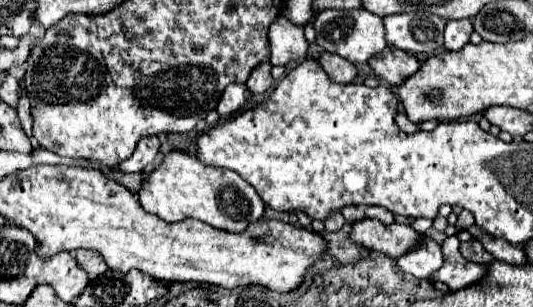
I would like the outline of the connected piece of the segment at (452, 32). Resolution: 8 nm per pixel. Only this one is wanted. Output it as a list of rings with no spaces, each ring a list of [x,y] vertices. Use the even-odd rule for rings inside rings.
[[[470,19],[448,21],[446,33],[444,33],[444,47],[450,51],[462,49],[470,41],[470,33],[472,33],[472,21]]]

